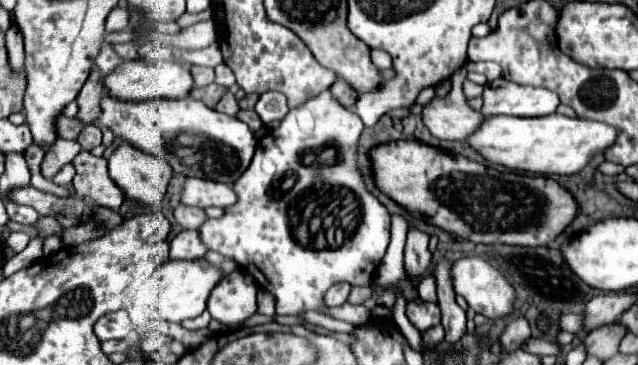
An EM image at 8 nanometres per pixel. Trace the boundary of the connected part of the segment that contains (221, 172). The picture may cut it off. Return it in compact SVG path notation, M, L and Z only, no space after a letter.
M104 93L98 127L110 127L116 137L144 153L164 157L174 173L200 177L220 183L234 183L250 165L256 151L256 139L246 123L218 113L196 99L152 99L118 101Z

